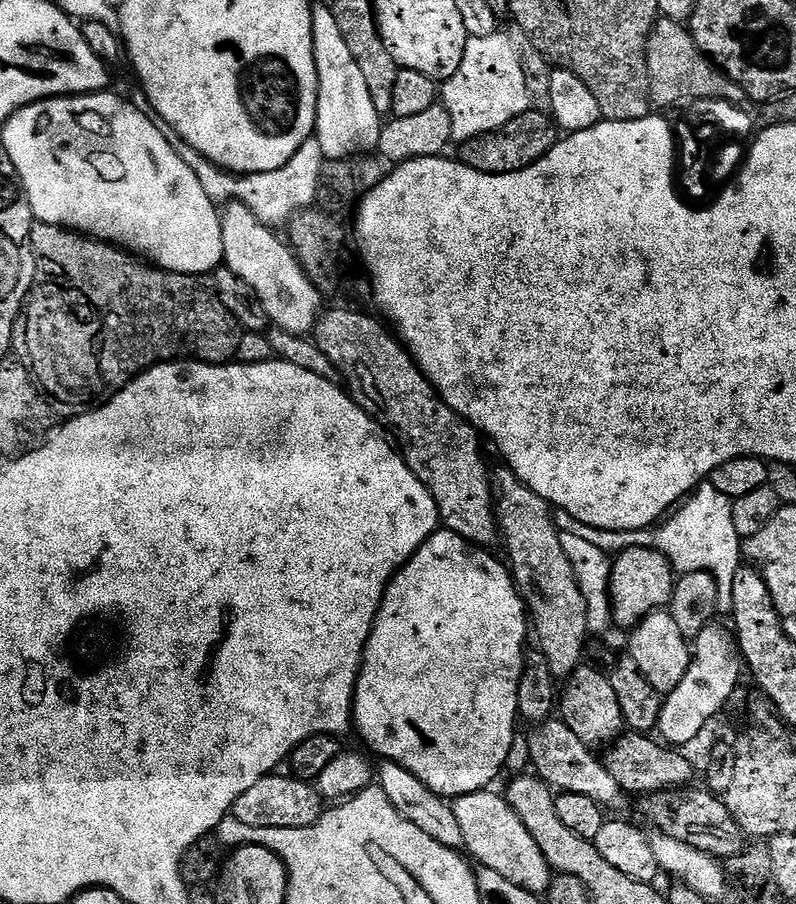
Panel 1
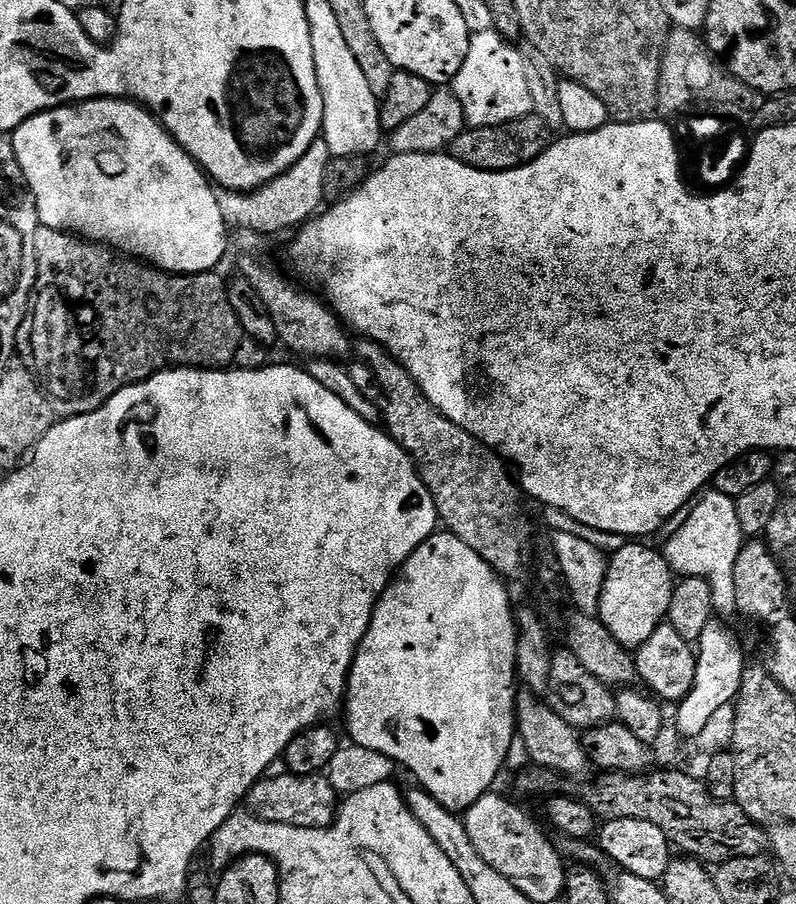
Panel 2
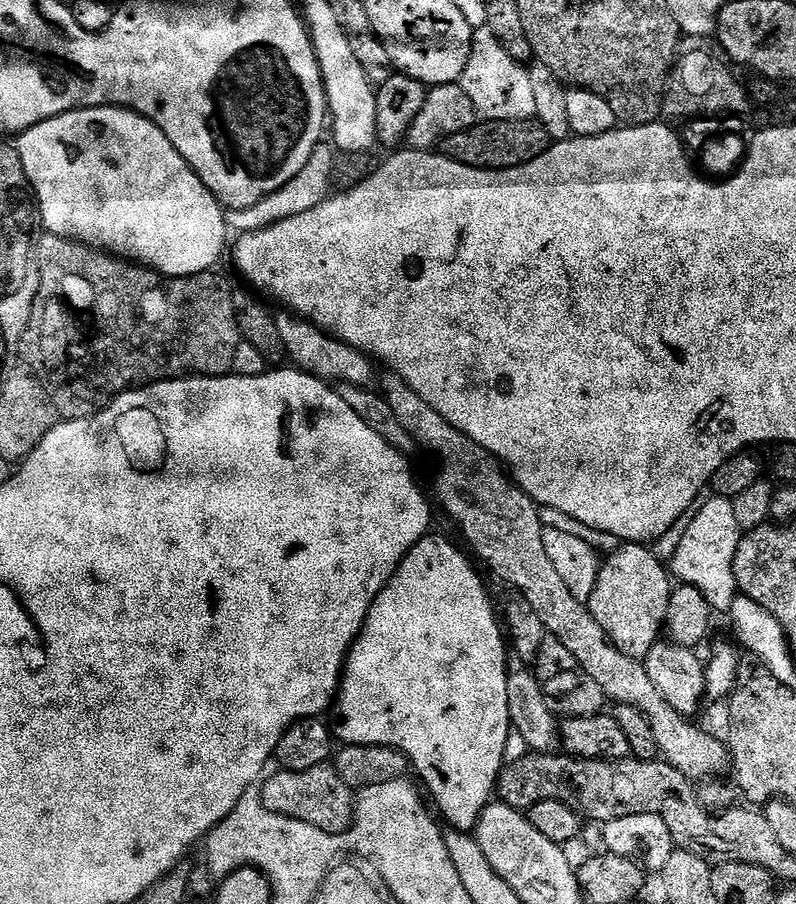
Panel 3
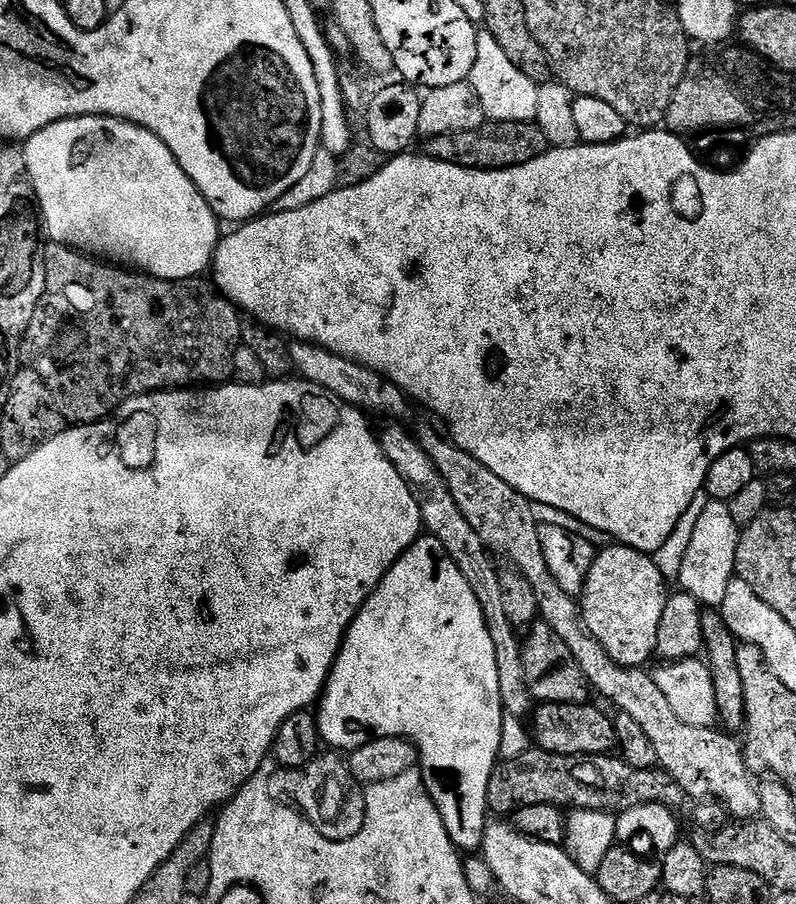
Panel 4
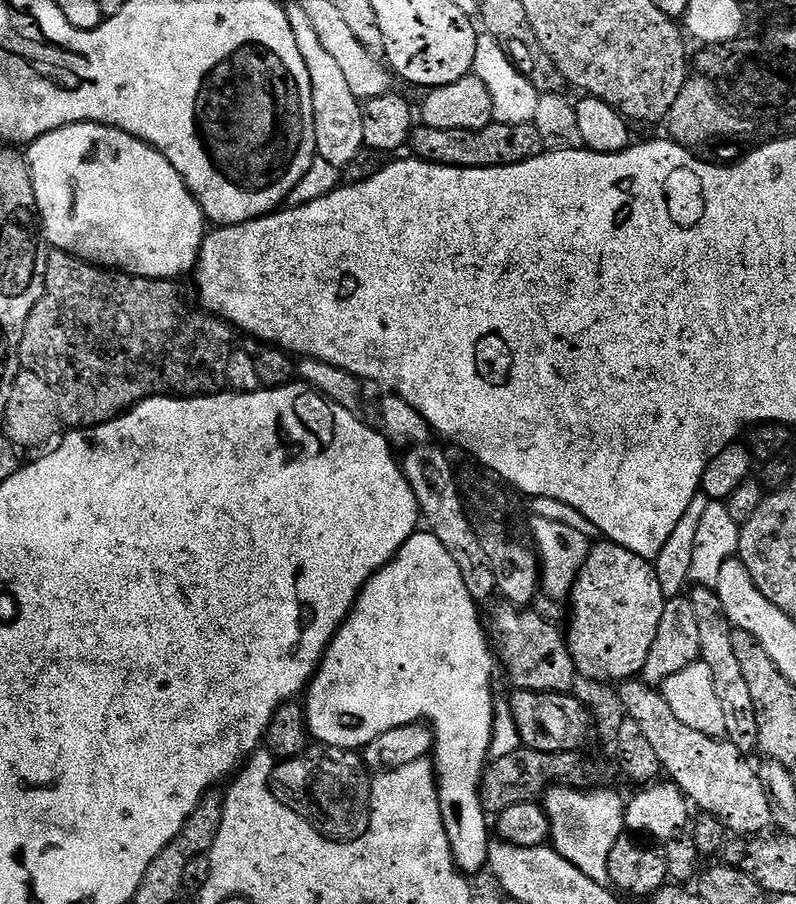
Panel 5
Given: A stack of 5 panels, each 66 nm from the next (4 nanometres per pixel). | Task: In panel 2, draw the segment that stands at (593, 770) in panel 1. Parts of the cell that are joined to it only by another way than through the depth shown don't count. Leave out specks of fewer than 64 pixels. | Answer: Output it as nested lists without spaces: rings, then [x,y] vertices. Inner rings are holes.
[[[522,690],[516,698],[516,724],[518,738],[525,743],[529,761],[537,768],[545,768],[561,778],[584,776],[590,769],[588,751],[584,748],[581,733],[571,728],[537,693]]]

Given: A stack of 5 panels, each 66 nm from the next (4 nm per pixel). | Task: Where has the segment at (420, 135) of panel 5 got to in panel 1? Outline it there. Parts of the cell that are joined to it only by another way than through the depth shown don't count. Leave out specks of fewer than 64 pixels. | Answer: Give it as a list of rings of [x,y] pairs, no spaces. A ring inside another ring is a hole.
[[[529,110],[498,130],[463,141],[459,145],[458,159],[461,164],[486,174],[514,174],[541,160],[555,146],[557,139],[558,128],[551,115],[544,110]]]

